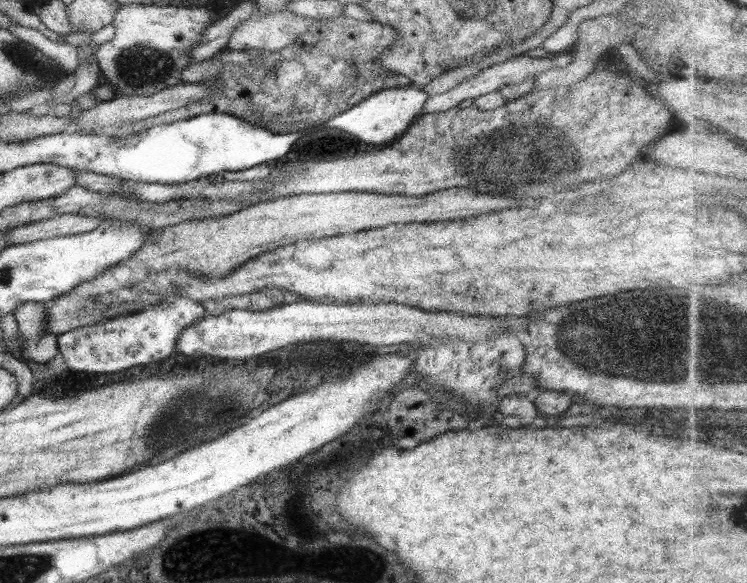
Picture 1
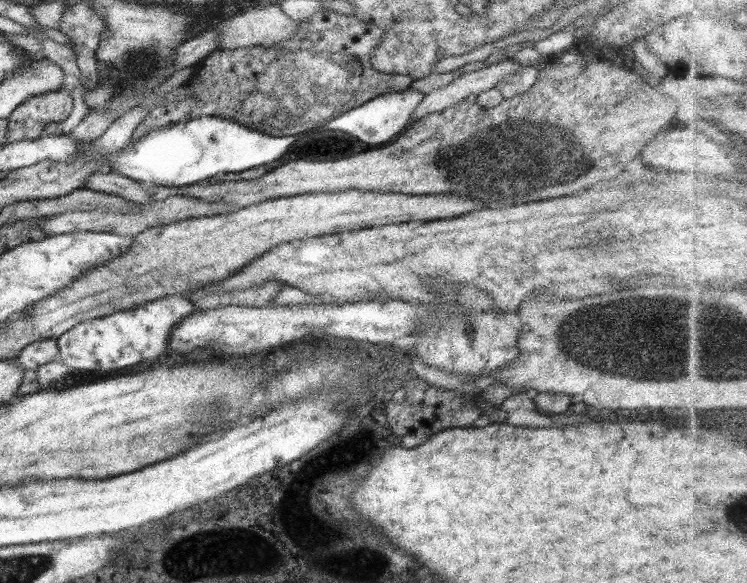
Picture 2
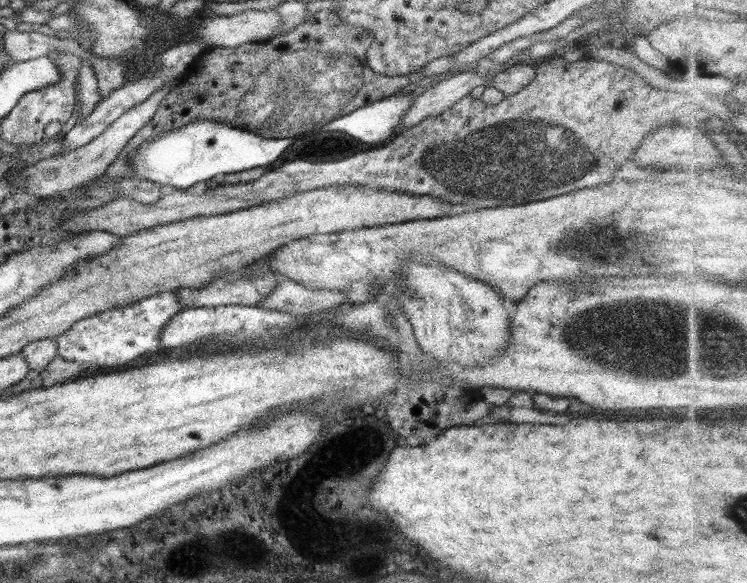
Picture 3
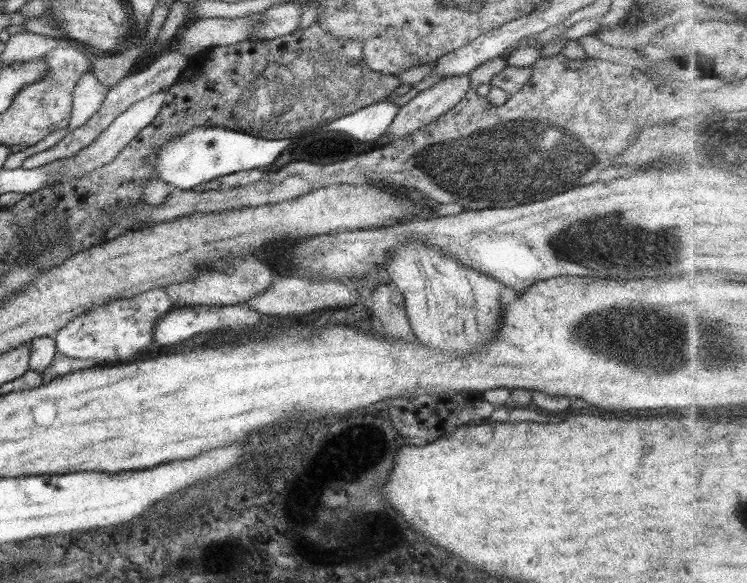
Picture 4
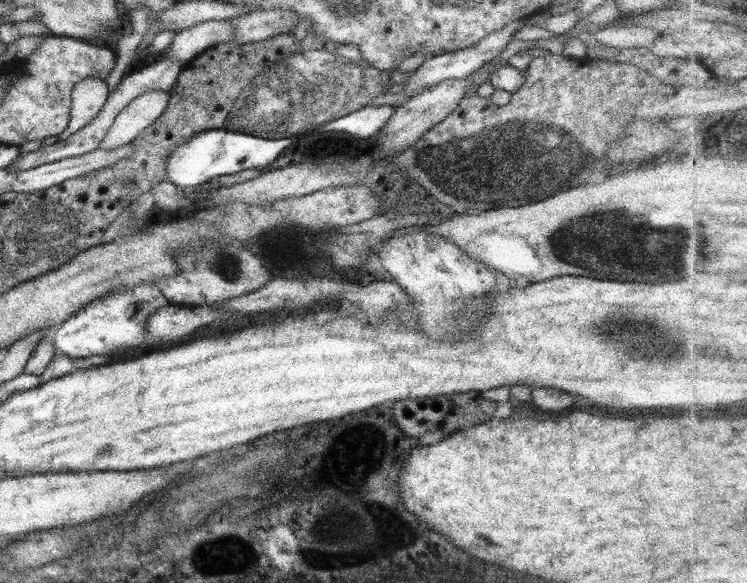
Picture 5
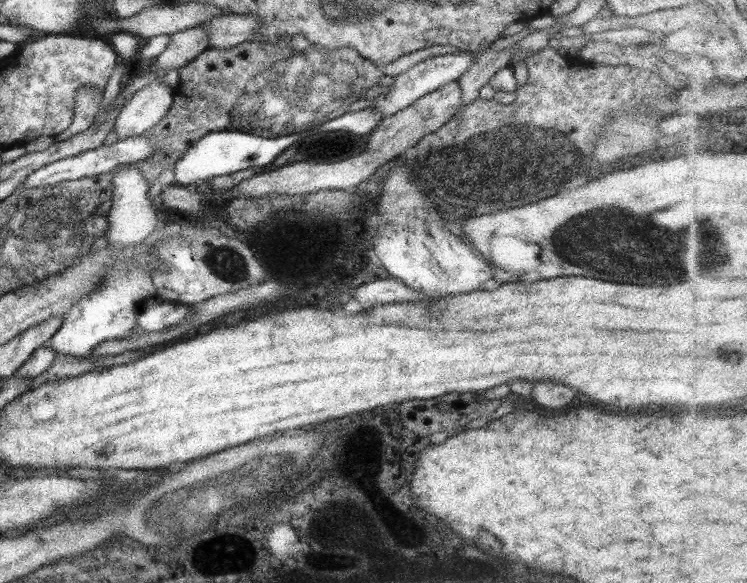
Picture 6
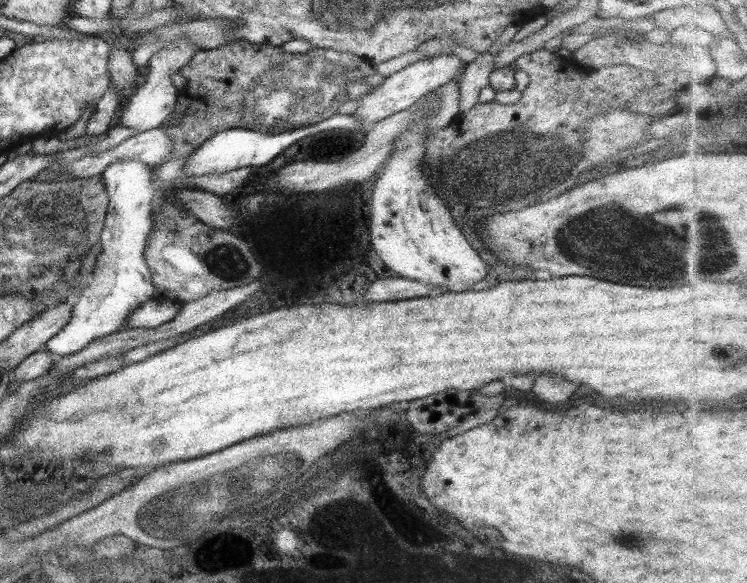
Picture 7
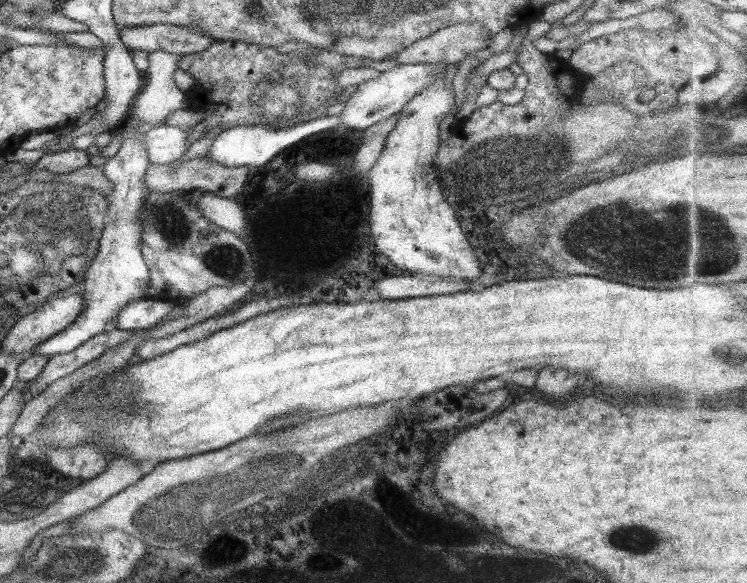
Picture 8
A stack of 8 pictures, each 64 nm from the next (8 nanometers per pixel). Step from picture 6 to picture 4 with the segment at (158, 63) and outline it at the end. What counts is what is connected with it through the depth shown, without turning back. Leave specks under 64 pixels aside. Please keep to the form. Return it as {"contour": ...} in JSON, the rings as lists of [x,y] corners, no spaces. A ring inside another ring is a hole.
{"contour":[[[257,14],[234,19],[197,19],[181,33],[177,50],[182,55],[193,56],[207,47],[237,44],[250,36],[256,20]]]}

